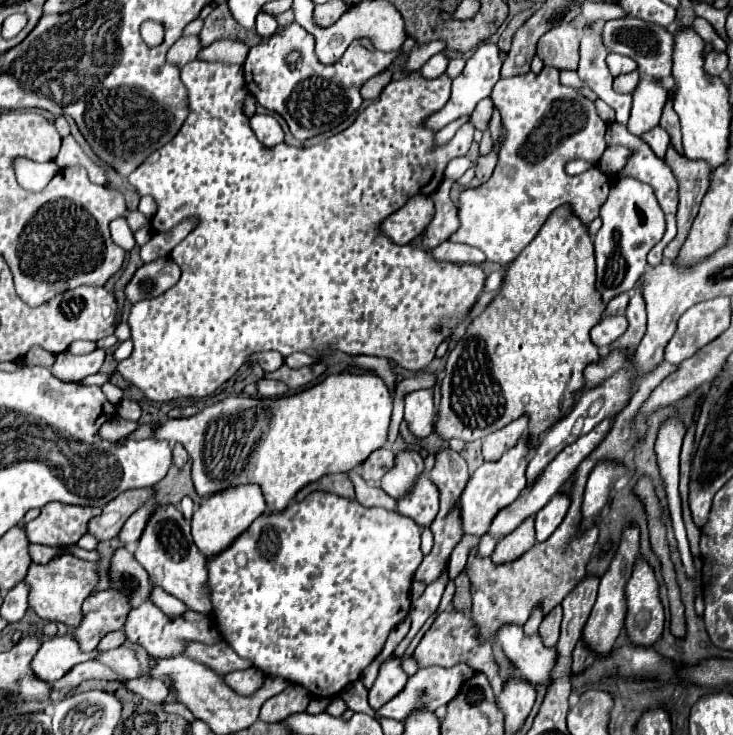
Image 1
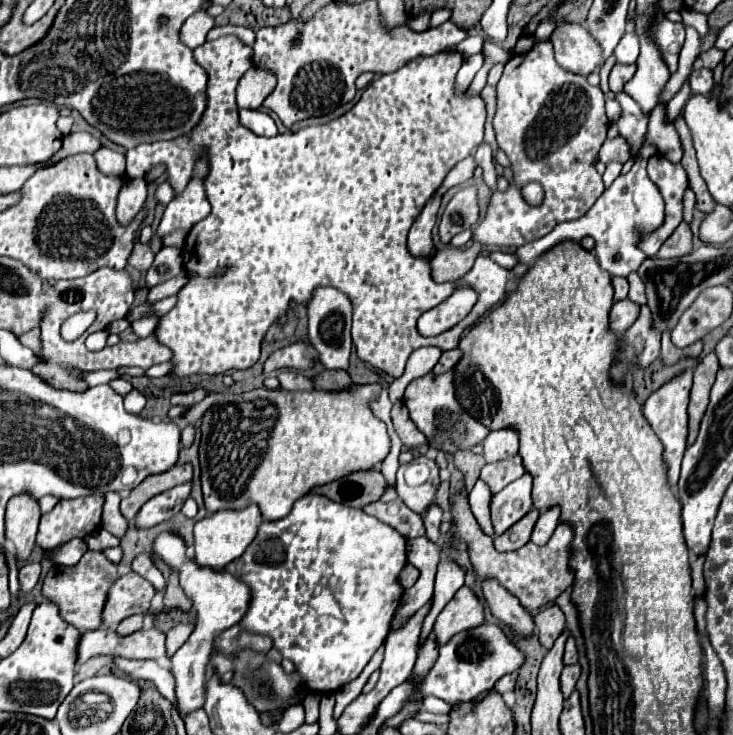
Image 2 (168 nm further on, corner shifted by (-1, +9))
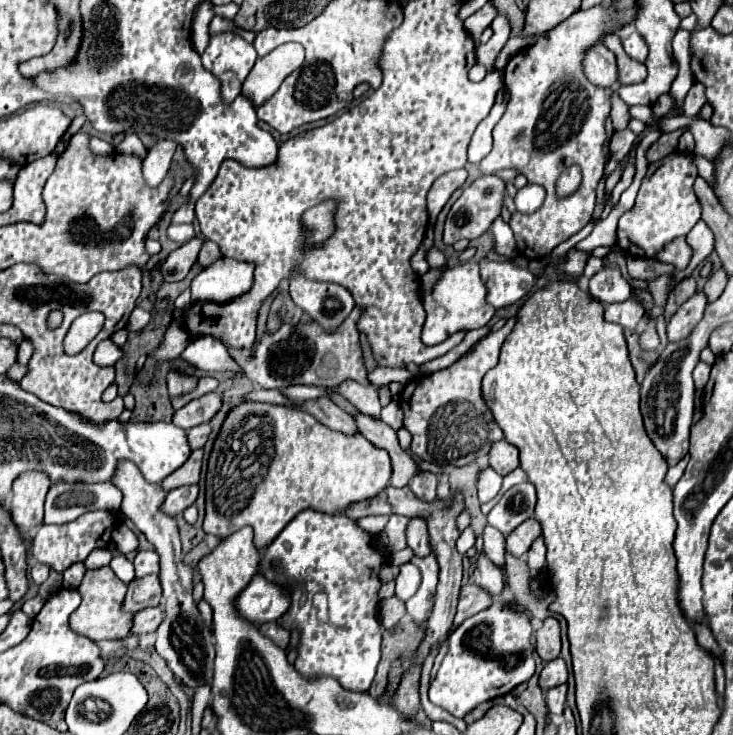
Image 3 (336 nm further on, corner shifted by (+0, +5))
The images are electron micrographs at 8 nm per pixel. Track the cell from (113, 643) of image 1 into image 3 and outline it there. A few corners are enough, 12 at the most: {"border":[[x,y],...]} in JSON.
{"border":[[161,607],[133,615],[133,635],[153,633],[163,621]]}

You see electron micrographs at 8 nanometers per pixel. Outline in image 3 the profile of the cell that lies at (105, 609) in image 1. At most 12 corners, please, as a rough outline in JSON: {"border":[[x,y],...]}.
{"border":[[157,575],[133,579],[121,607],[137,613],[161,603]]}

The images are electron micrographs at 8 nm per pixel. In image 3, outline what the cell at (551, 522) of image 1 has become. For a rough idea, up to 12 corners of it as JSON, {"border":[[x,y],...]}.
{"border":[[537,537],[529,555],[529,569],[545,567],[545,543]]}

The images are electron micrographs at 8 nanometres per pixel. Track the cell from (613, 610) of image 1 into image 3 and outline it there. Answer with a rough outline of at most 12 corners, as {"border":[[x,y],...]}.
{"border":[[557,657],[541,671],[541,689],[567,681],[563,657]]}

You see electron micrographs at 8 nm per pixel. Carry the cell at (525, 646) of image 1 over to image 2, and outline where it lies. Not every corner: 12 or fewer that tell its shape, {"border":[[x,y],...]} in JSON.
{"border":[[498,581],[482,593],[494,617],[516,633],[534,631],[532,617]]}

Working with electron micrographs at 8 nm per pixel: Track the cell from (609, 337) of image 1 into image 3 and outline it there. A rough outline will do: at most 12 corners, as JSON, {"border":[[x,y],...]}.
{"border":[[633,299],[605,307],[605,319],[635,329],[645,309]]}

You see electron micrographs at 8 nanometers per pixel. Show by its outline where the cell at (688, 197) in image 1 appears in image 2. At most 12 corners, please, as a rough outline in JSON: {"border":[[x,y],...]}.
{"border":[[688,223],[666,239],[654,257],[684,257],[692,251]]}

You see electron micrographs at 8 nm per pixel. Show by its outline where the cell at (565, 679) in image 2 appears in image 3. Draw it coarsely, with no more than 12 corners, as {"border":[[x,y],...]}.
{"border":[[567,683],[547,691],[547,707],[561,715],[565,707]]}

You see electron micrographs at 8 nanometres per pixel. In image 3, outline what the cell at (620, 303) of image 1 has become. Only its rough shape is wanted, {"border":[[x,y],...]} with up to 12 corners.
{"border":[[603,269],[589,281],[589,293],[603,305],[631,297],[623,273]]}

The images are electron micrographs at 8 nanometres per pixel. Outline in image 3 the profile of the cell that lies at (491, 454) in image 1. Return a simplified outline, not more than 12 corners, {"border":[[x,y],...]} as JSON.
{"border":[[507,441],[491,445],[489,465],[507,475],[519,465],[519,451]]}

